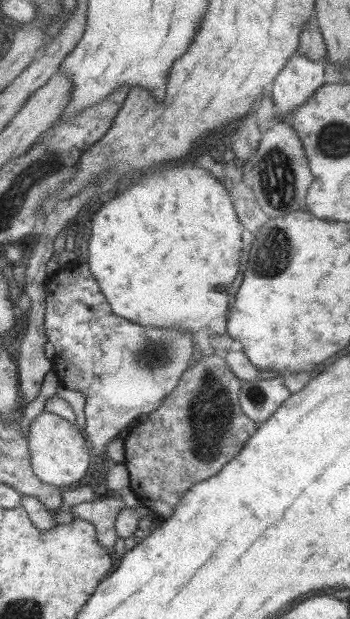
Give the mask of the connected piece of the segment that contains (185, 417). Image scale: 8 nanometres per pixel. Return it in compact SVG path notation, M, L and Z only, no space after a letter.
M199 356L182 375L174 391L164 399L163 405L158 405L158 409L150 412L146 421L142 421L142 425L132 429L132 432L129 431L124 438L124 464L129 473L130 489L143 506L148 507L162 520L174 513L175 506L184 496L186 489L190 489L198 481L216 475L232 457L238 455L248 437L256 432L258 423L252 421L240 407L239 394L242 383L242 380L233 375L222 356Z

